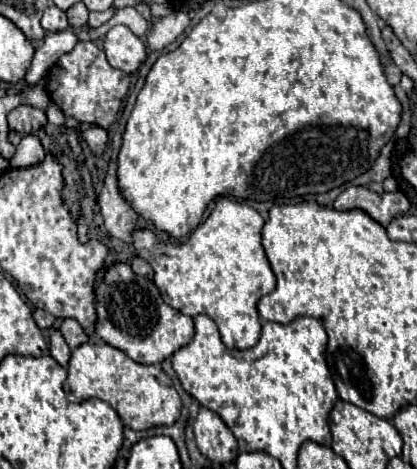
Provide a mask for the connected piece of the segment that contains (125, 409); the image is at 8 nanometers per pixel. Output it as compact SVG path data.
M101 341L83 343L73 351L65 391L75 403L85 399L101 399L109 403L123 423L135 431L155 425L173 425L181 413L179 393L173 389L173 381L163 373L161 365L135 363L123 351Z

